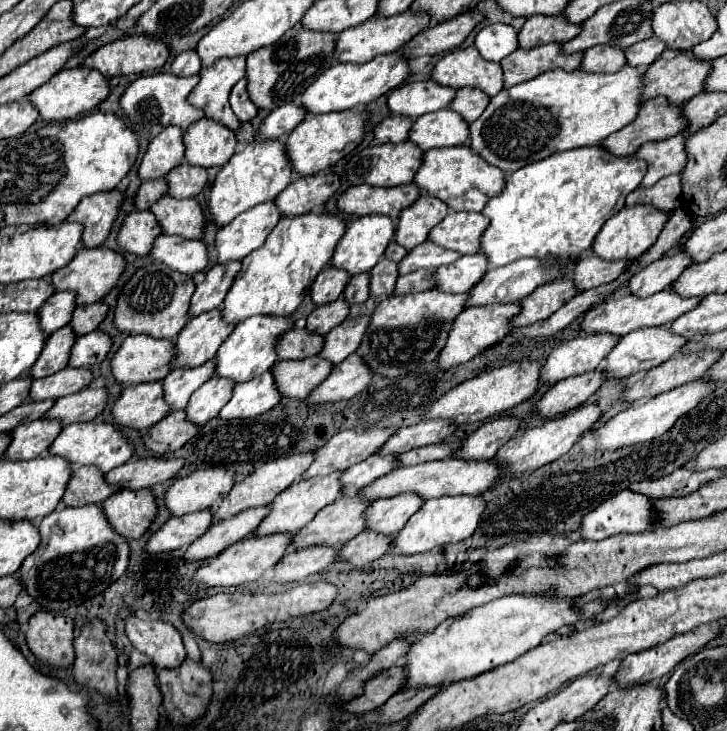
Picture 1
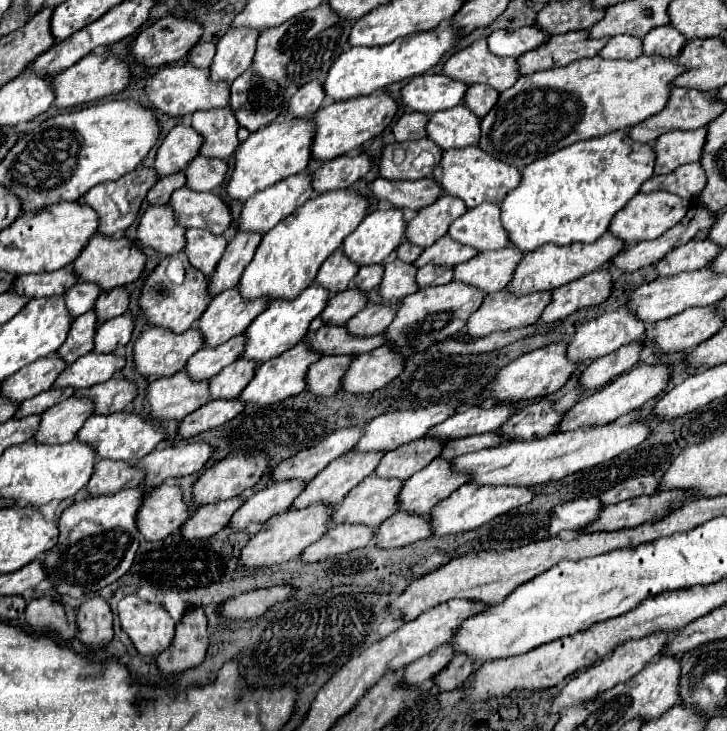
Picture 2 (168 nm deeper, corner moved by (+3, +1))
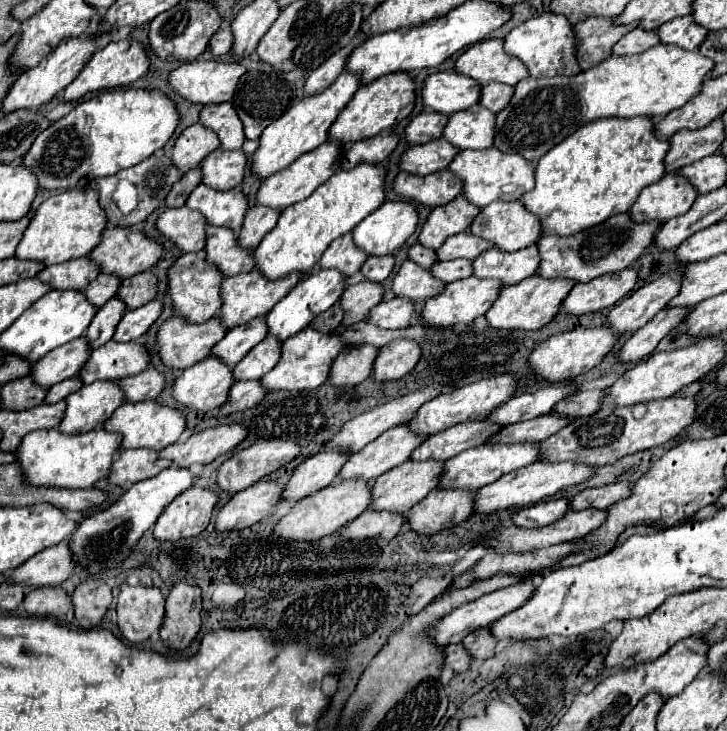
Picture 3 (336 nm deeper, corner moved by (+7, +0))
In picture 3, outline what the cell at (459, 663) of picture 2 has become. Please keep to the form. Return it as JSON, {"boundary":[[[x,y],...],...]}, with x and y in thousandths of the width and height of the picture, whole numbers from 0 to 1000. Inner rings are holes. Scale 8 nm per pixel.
{"boundary":[[[660,858],[655,863],[649,863],[646,869],[641,869],[638,874],[638,882],[641,882],[641,891],[646,891],[649,899],[655,899],[657,904],[666,904],[671,899],[680,896],[680,888],[682,888],[682,874],[677,869],[674,860],[669,858]]]}

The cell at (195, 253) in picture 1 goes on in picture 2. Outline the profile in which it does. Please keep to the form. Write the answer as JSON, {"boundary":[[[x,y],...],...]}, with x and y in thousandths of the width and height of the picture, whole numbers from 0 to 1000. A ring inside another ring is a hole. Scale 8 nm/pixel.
{"boundary":[[[256,315],[256,337],[253,345],[261,361],[278,375],[289,378],[297,367],[297,358],[305,353],[314,328],[308,323],[294,323],[286,315]]]}

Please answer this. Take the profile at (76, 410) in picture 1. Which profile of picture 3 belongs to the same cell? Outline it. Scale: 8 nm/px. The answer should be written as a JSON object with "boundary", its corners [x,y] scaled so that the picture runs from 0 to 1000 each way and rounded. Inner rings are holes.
{"boundary":[[[204,502],[201,508],[184,516],[168,518],[165,527],[173,540],[173,549],[179,551],[206,549],[206,546],[215,546],[226,535],[226,510],[215,508],[212,502]]]}

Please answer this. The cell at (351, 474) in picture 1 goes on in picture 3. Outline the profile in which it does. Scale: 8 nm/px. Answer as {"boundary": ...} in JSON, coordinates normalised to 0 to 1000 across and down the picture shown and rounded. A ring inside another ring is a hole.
{"boundary":[[[641,576],[627,584],[619,584],[613,590],[605,590],[600,595],[591,595],[586,606],[580,606],[569,620],[567,631],[613,631],[641,614],[666,609],[677,595],[682,595],[691,587],[691,581],[674,579],[674,576]]]}

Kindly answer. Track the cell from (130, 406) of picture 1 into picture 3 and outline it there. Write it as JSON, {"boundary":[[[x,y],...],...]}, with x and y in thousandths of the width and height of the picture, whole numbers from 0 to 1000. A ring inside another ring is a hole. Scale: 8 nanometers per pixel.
{"boundary":[[[286,488],[259,502],[239,524],[239,546],[270,562],[305,557],[322,527],[319,505],[300,488]]]}

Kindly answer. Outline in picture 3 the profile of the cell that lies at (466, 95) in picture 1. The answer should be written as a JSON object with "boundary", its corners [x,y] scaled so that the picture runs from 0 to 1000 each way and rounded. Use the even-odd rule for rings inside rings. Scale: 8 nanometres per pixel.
{"boundary":[[[674,114],[663,122],[660,141],[677,155],[685,155],[691,146],[696,146],[696,141],[702,141],[702,130],[707,130],[707,119],[693,114]]]}

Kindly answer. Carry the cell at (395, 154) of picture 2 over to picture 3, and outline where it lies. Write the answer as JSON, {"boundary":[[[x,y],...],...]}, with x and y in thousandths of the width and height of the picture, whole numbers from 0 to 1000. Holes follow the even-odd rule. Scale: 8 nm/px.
{"boundary":[[[597,190],[586,198],[567,198],[553,212],[550,231],[572,239],[591,239],[613,231],[627,209],[633,209],[633,204],[613,190]]]}

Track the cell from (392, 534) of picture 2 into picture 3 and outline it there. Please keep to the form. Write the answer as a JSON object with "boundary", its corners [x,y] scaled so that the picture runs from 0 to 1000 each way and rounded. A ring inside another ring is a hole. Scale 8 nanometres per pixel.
{"boundary":[[[602,669],[561,699],[561,718],[578,732],[597,732],[641,713],[652,702],[655,672]]]}

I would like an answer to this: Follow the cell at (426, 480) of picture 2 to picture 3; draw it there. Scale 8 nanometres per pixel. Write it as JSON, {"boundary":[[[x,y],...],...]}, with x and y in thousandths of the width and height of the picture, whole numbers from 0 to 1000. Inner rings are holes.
{"boundary":[[[707,606],[707,609],[660,609],[652,614],[641,614],[633,622],[613,631],[613,644],[608,647],[605,669],[608,666],[627,666],[627,669],[657,669],[669,661],[680,661],[688,650],[710,644],[713,639],[724,639],[743,628],[743,606]]]}

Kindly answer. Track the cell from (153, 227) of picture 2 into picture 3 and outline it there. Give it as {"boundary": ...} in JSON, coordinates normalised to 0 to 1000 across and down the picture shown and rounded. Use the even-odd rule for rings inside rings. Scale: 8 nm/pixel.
{"boundary":[[[259,283],[245,286],[228,286],[217,302],[215,311],[237,327],[250,346],[259,343],[275,343],[283,338],[283,300]]]}

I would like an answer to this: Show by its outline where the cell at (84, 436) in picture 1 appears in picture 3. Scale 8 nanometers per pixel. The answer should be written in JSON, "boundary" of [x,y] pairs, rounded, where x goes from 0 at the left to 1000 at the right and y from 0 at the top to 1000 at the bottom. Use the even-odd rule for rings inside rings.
{"boundary":[[[195,549],[195,551],[171,551],[160,560],[160,565],[143,579],[146,590],[168,592],[168,614],[190,614],[204,611],[212,617],[223,617],[226,611],[242,606],[256,587],[256,570],[239,557],[223,554],[217,549]]]}

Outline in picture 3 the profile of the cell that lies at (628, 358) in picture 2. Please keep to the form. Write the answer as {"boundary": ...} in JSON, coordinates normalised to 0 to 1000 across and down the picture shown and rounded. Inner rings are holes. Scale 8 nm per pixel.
{"boundary":[[[916,420],[908,428],[902,428],[886,447],[880,447],[856,475],[850,491],[858,497],[880,494],[883,488],[894,486],[911,461],[916,461],[919,453],[930,450],[946,431],[946,420]]]}

